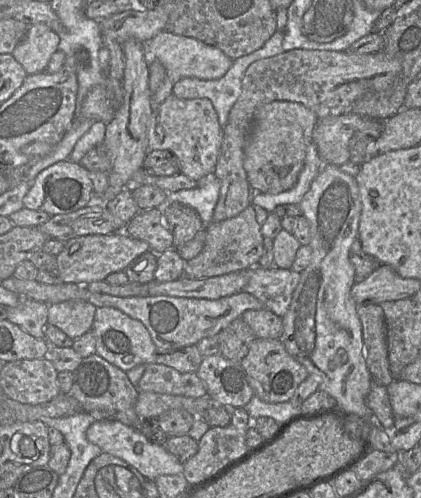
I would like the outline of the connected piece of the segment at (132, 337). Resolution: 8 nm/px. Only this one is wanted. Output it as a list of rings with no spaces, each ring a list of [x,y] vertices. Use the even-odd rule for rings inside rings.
[[[113,307],[96,308],[92,332],[96,339],[96,353],[124,372],[139,364],[155,363],[157,347],[145,325]]]

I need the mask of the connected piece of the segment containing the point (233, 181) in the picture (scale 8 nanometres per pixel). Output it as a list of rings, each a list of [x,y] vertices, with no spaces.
[[[293,49],[250,64],[242,78],[241,94],[222,128],[220,153],[213,171],[220,181],[213,222],[235,217],[251,205],[252,188],[247,180],[243,159],[254,112],[258,107],[273,101],[291,101],[301,103],[313,111],[318,119],[350,114],[352,104],[360,97],[390,89],[401,70],[400,62],[383,51],[351,54],[347,51]]]

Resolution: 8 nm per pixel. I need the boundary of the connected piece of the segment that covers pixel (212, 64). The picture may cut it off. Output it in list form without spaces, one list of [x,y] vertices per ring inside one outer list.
[[[165,30],[155,35],[145,46],[147,55],[160,62],[167,71],[167,77],[174,82],[185,77],[203,80],[219,79],[226,74],[233,63],[233,60],[217,47]]]

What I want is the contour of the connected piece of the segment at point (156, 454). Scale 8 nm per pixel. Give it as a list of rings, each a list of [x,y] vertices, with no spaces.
[[[97,420],[86,431],[87,440],[105,453],[111,454],[133,466],[148,480],[161,475],[183,473],[183,464],[162,445],[150,442],[138,429],[114,420]]]

